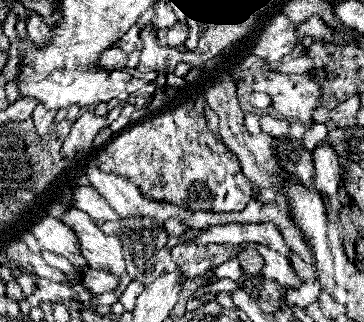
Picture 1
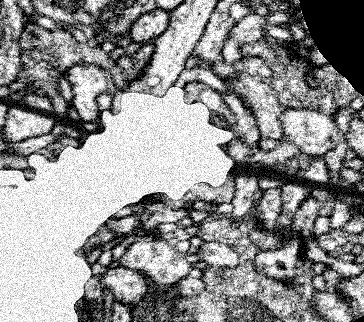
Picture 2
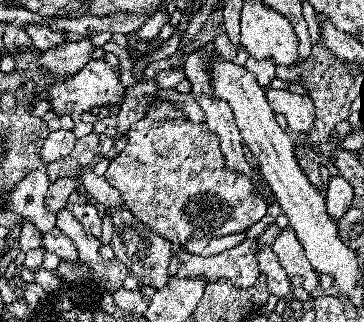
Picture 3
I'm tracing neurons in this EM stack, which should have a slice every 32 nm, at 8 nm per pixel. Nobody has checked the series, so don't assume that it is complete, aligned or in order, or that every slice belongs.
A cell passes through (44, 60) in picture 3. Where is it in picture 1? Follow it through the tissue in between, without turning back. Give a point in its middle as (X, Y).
(113, 59)

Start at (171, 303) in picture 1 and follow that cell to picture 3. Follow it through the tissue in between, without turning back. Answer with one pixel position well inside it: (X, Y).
(171, 308)

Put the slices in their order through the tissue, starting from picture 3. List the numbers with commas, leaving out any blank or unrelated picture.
3, 2, 1

